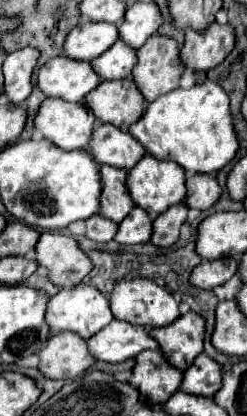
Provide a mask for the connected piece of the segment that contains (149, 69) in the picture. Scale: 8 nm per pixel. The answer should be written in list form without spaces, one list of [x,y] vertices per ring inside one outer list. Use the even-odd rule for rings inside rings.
[[[151,35],[143,47],[137,49],[137,65],[133,67],[133,81],[143,93],[145,101],[155,101],[161,93],[169,93],[179,87],[181,73],[185,71],[177,41],[171,37]],[[163,67],[163,89],[161,89]]]

